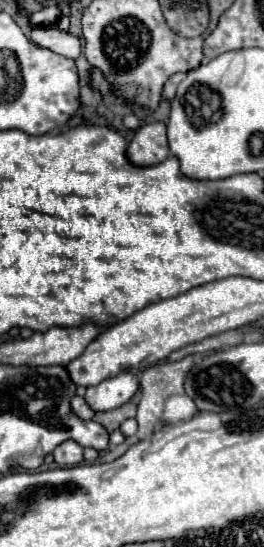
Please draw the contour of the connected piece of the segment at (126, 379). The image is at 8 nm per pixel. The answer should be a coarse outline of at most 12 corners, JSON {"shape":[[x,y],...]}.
{"shape":[[122,373],[94,387],[84,399],[94,411],[128,403],[138,379]]}

